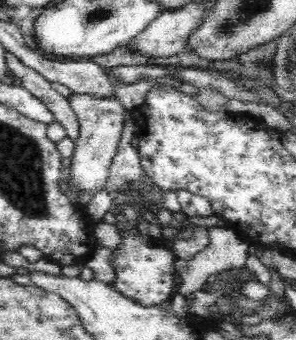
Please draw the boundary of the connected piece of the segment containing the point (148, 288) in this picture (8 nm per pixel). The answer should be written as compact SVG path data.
M138 226L126 227L121 230L122 241L115 249L111 264L115 271L115 278L111 286L132 302L138 302L146 307L153 307L172 301L178 282L176 268L174 267L177 255L168 246L159 246L158 239L146 239L140 236Z

